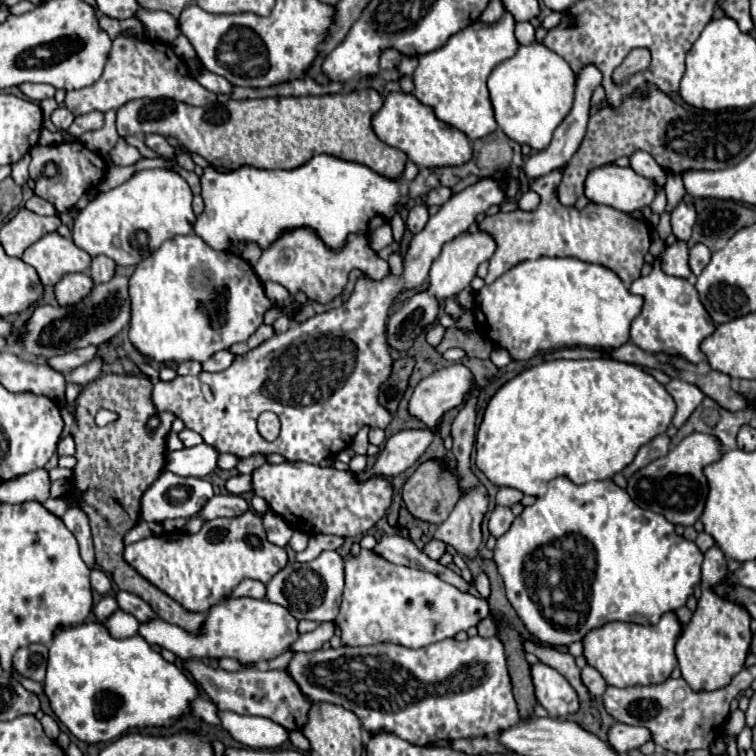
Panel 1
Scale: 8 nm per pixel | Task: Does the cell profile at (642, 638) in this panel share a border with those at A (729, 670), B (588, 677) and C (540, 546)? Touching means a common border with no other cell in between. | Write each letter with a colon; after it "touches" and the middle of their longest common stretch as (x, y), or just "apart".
A: touches (675, 645)
B: touches (599, 673)
C: touches (627, 621)

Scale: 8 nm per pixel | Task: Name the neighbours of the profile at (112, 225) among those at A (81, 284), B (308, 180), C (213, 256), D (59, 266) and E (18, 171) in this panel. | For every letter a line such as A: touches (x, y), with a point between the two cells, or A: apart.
A: apart
B: touches (191, 224)
C: touches (162, 244)
D: touches (81, 248)
E: apart

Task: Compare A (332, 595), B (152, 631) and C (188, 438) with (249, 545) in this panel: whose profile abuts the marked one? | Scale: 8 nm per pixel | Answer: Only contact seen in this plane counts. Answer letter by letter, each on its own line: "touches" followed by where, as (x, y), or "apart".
A: touches (275, 573)
B: touches (217, 601)
C: apart

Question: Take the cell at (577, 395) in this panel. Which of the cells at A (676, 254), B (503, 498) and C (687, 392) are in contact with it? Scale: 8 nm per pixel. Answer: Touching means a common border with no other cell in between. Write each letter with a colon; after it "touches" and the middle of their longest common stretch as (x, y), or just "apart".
A: apart
B: touches (513, 488)
C: touches (674, 402)

